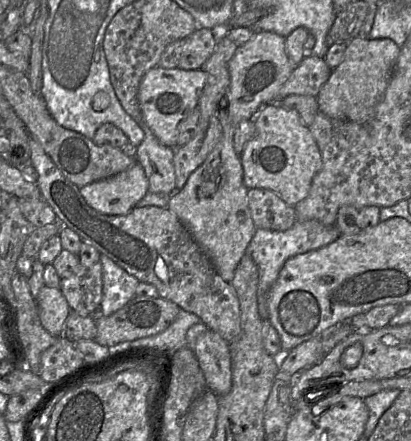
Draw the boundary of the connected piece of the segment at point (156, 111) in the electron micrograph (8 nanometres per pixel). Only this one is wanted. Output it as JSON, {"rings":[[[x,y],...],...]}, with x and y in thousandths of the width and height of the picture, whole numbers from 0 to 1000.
{"rings":[[[380,150],[358,161],[336,202],[336,229],[348,272],[382,315],[414,336],[431,333],[433,283],[482,240],[501,190],[504,168],[491,156],[404,156]]]}

